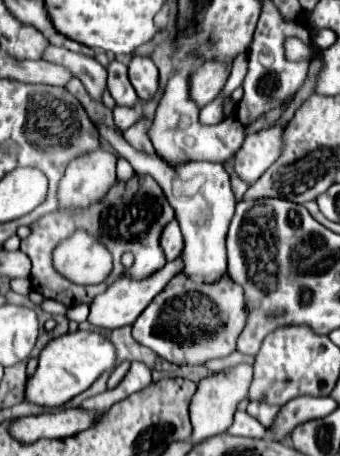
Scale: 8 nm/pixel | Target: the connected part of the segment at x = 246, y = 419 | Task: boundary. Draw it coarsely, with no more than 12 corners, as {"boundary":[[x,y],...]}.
{"boundary":[[236,412],[228,434],[264,438],[266,428],[246,412]]}

